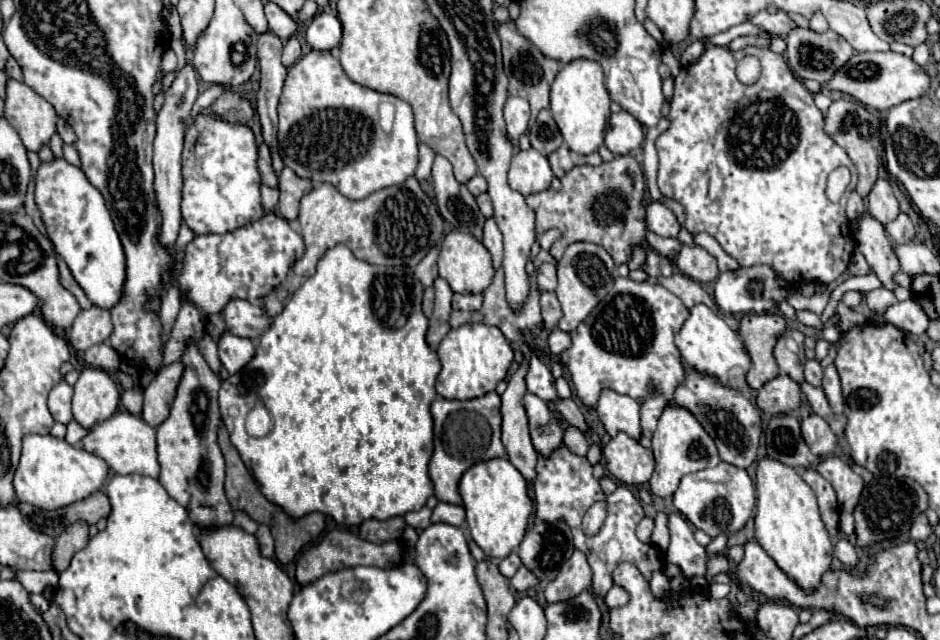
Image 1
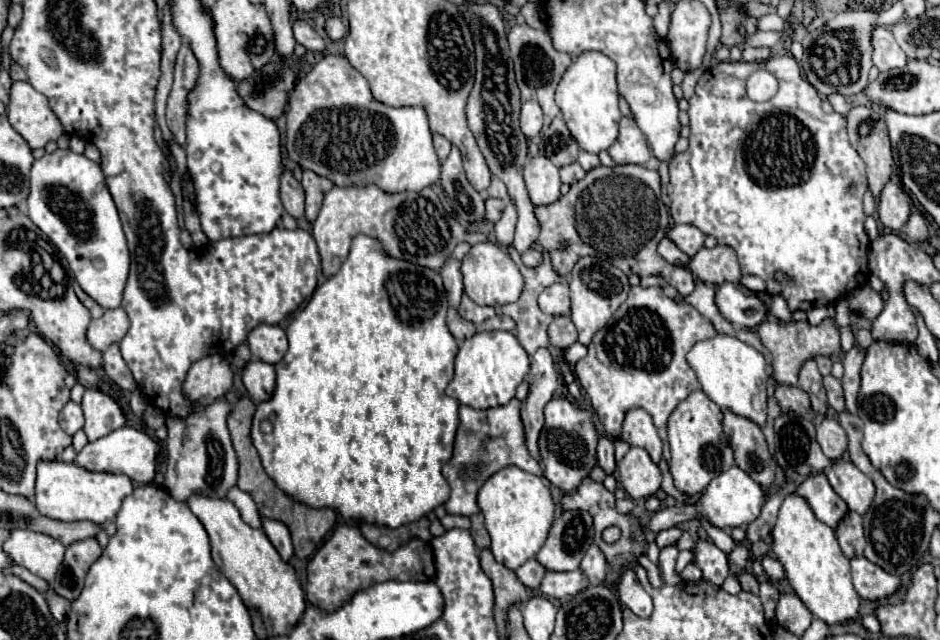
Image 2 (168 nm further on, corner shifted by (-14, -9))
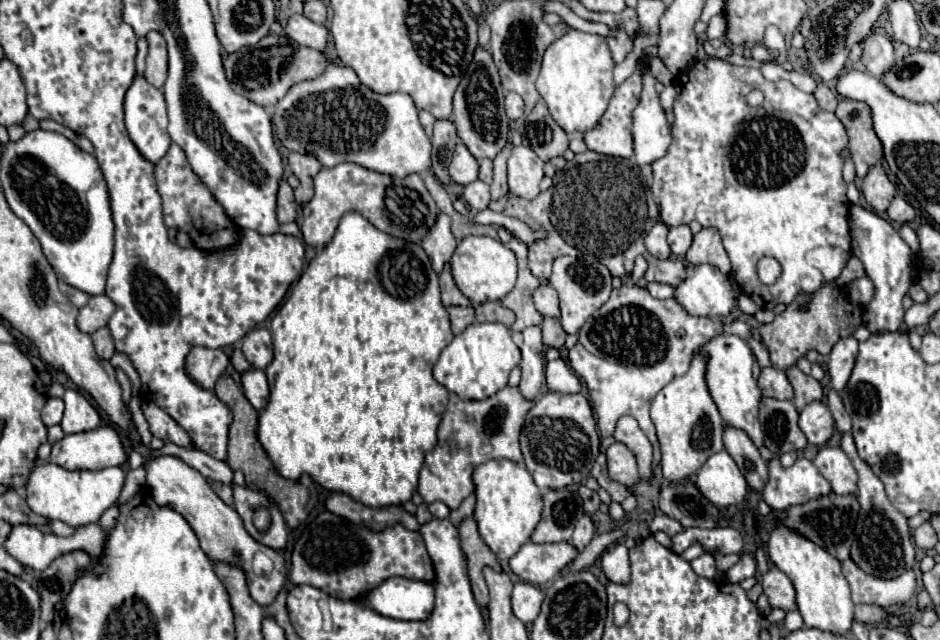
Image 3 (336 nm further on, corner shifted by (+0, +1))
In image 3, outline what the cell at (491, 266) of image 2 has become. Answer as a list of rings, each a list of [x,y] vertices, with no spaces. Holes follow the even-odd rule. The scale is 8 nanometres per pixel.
[[[466,236],[458,242],[458,248],[450,260],[452,276],[460,292],[472,300],[472,304],[482,304],[488,300],[502,300],[516,284],[516,256],[500,240],[488,236]]]

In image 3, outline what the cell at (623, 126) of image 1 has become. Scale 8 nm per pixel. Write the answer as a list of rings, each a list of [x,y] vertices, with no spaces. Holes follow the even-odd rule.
[[[634,72],[626,82],[622,82],[614,90],[614,96],[600,124],[584,134],[588,150],[618,158],[630,158],[634,154],[630,128],[632,128],[632,108],[636,106],[640,88],[642,88],[640,72]]]

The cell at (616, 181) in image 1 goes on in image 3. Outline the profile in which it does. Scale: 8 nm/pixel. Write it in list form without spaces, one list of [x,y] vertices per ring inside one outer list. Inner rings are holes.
[[[586,150],[582,154],[576,154],[574,160],[566,162],[566,166],[560,172],[556,172],[554,186],[546,192],[540,192],[534,200],[516,196],[508,198],[508,216],[526,222],[532,230],[546,232],[546,238],[534,240],[528,246],[528,266],[532,274],[540,280],[548,280],[552,272],[552,262],[558,256],[592,252],[604,266],[608,266],[612,276],[620,278],[632,272],[636,256],[644,256],[650,264],[650,268],[644,274],[648,282],[666,282],[674,288],[680,286],[686,278],[684,262],[676,258],[674,264],[660,264],[660,260],[650,256],[644,246],[644,236],[660,220],[660,210],[652,200],[652,194],[648,192],[638,166],[628,160],[618,162],[616,166],[612,164],[612,174],[608,172],[606,162],[606,156]],[[598,176],[602,176],[600,184]]]

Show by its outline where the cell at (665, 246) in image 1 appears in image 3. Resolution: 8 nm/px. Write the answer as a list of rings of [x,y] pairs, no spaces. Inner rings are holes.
[[[658,222],[648,234],[646,234],[646,248],[652,256],[664,260],[670,256],[670,248],[666,242],[666,234],[668,234],[668,226],[664,222]]]

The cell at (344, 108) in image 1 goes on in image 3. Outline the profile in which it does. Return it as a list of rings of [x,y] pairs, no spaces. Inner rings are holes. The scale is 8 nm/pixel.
[[[328,64],[326,72],[318,78],[294,84],[276,104],[272,126],[282,146],[300,154],[312,154],[324,168],[354,162],[394,178],[406,178],[408,174],[430,168],[432,144],[420,126],[412,98],[400,92],[372,92],[360,84],[350,66]]]

